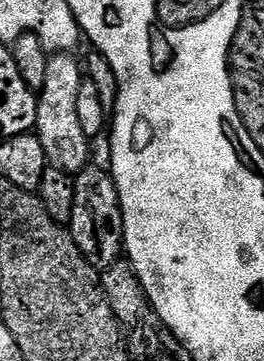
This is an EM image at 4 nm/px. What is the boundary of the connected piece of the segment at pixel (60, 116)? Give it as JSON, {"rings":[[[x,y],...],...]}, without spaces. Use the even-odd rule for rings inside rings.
{"rings":[[[70,54],[51,55],[48,62],[48,75],[44,86],[37,93],[38,113],[34,127],[40,138],[40,146],[44,146],[44,154],[49,167],[59,168],[71,174],[77,174],[91,167],[90,144],[91,137],[84,134],[80,127],[80,117],[76,111],[80,82],[84,78],[84,68],[81,63],[74,61]]]}

